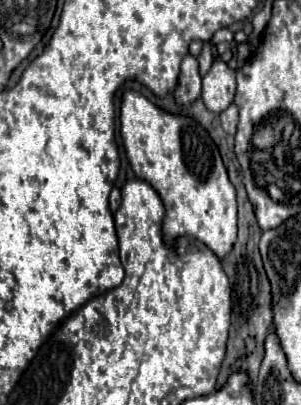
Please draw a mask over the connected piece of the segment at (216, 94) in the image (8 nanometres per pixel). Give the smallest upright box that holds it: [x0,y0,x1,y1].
[203,58,235,114]

